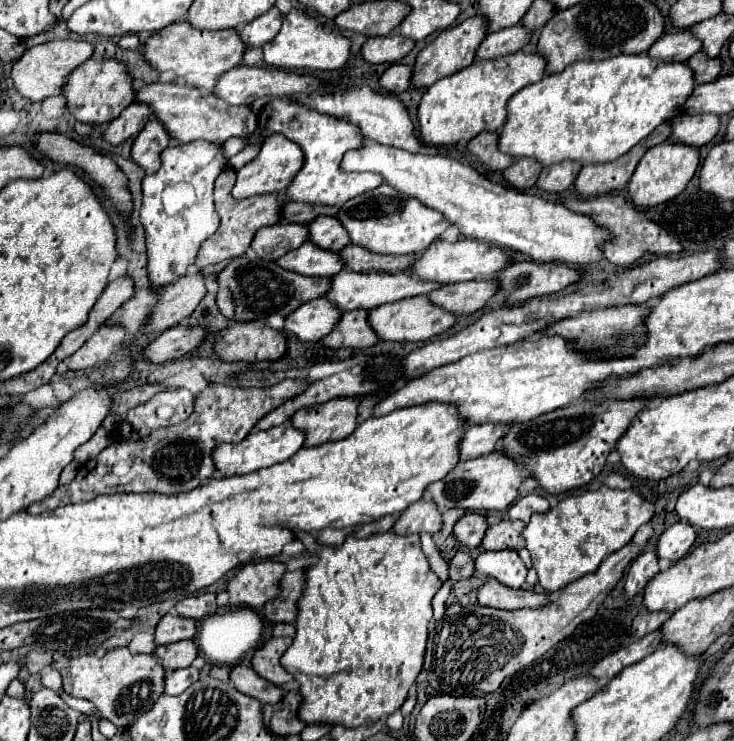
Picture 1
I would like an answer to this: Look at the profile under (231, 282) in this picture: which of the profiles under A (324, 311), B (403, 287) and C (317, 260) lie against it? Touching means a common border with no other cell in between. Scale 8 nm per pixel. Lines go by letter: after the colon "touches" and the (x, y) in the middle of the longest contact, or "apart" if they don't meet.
A: touches (304, 303)
B: touches (330, 287)
C: touches (300, 273)

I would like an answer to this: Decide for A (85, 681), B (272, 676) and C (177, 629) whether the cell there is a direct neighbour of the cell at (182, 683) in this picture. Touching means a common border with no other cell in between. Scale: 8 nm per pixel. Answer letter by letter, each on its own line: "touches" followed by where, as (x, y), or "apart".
A: touches (163, 684)
B: apart
C: apart

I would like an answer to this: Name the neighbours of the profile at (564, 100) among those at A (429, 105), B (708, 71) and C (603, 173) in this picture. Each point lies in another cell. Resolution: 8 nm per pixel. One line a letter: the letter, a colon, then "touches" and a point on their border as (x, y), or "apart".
A: touches (516, 93)
B: touches (693, 72)
C: touches (628, 151)

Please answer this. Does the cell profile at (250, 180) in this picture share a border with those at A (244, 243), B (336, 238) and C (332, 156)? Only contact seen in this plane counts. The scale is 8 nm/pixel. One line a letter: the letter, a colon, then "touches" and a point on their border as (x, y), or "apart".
A: touches (252, 195)
B: apart
C: touches (296, 146)

